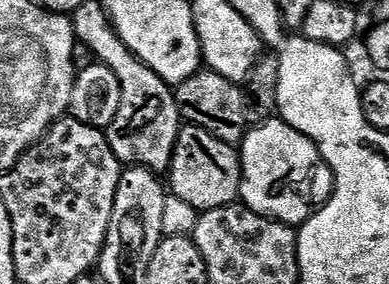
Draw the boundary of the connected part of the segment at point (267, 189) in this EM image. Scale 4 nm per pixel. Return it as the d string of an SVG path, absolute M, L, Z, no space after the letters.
M279 116L260 125L253 125L244 135L244 141L240 143L238 149L242 168L239 201L264 218L272 218L276 222L285 222L287 226L299 228L328 201L332 194L334 175L332 169L324 163L318 148L310 139L302 136L302 132L286 124Z

